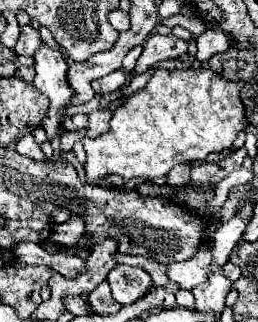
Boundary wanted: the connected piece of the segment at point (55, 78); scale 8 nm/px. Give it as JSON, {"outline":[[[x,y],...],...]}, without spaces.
{"outline":[[[43,44],[35,52],[35,88],[49,98],[49,112],[43,118],[41,128],[47,132],[47,138],[53,140],[59,134],[59,122],[73,98],[73,88],[69,86],[67,72],[69,64],[63,60],[59,50]]]}

